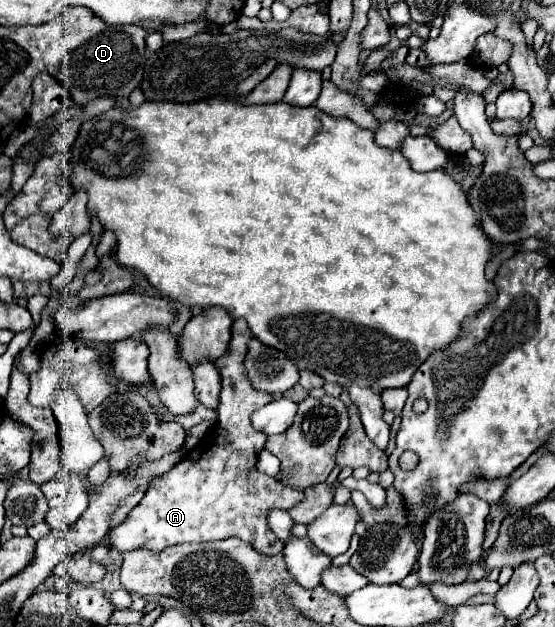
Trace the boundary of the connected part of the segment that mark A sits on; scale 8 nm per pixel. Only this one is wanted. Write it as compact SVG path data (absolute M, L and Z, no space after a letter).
M243 318L233 320L229 348L215 362L215 366L221 374L221 384L223 384L221 402L217 408L217 414L219 414L217 424L207 432L205 438L201 438L201 442L191 452L187 452L187 456L177 466L173 466L169 472L165 472L163 476L159 476L151 482L143 500L129 512L127 520L123 522L123 532L111 528L111 532L109 532L111 548L115 548L119 552L129 552L129 550L137 550L137 548L147 548L147 550L159 552L159 550L163 550L167 546L175 546L175 544L223 540L223 538L235 536L235 538L241 538L243 542L251 544L257 552L267 554L267 556L279 554L283 550L285 544L267 526L267 514L275 508L279 508L279 510L293 508L297 502L303 500L303 490L287 488L277 478L271 478L271 476L259 472L255 466L257 454L263 450L267 436L263 436L261 432L255 432L249 416L255 410L259 410L261 406L269 404L273 398L271 398L271 394L257 392L255 388L251 388L251 382L247 380L243 360L247 354L247 342L251 338L253 338L253 334L251 334L247 322Z

